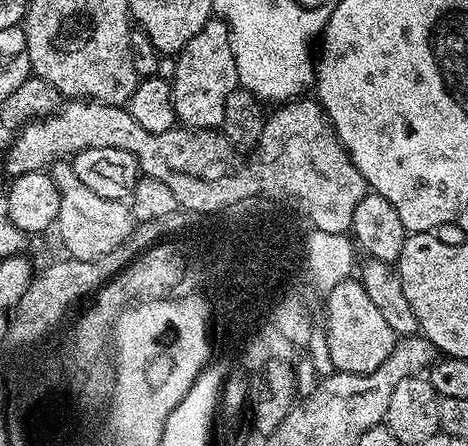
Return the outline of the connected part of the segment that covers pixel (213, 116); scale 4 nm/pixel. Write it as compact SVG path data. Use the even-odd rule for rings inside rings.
M211 18L187 42L182 52L176 53L178 66L171 81L173 85L173 105L178 121L186 128L217 130L224 125L225 107L229 96L238 91L235 54L231 54L229 27L220 18Z

